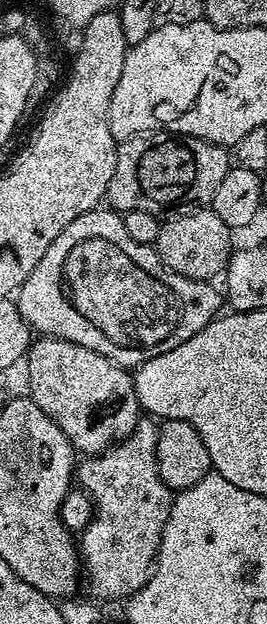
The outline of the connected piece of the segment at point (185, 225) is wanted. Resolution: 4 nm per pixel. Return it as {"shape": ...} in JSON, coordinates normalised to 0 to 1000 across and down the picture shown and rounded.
{"shape":[[[734,332],[712,338],[674,340],[625,353],[599,359],[596,375],[577,389],[581,401],[596,404],[596,413],[610,417],[618,428],[633,428],[652,438],[682,444],[772,452],[787,452],[805,447],[790,444],[813,442],[816,438],[824,442],[846,433],[850,418],[865,413],[873,404],[873,391],[865,393],[873,370],[854,361],[828,357],[828,351],[813,351],[813,345],[787,332]]]}

